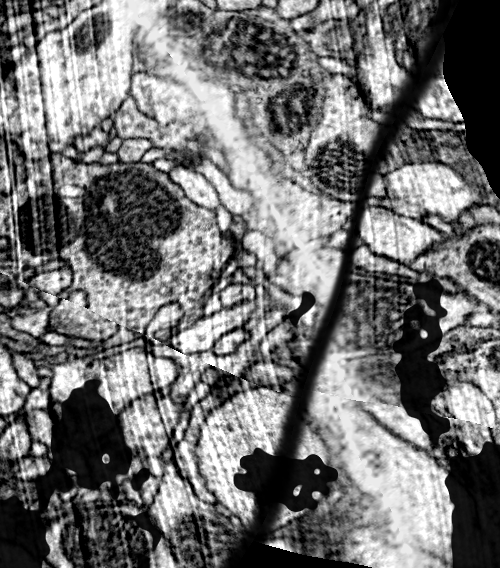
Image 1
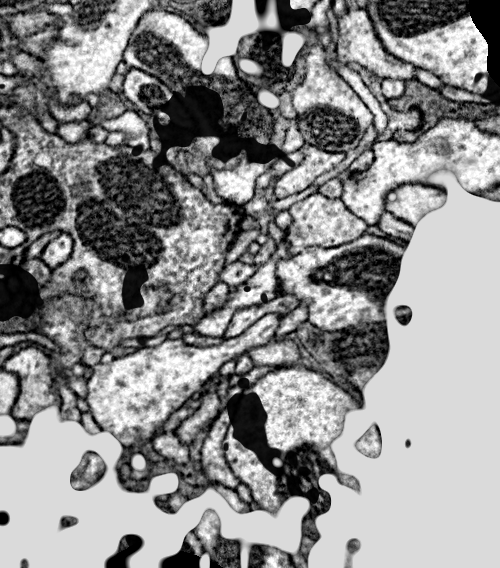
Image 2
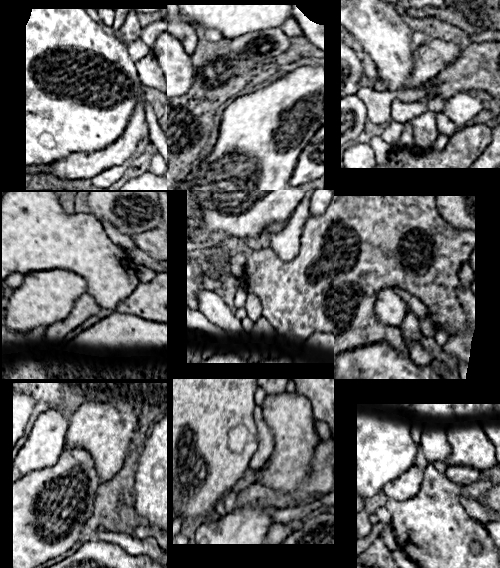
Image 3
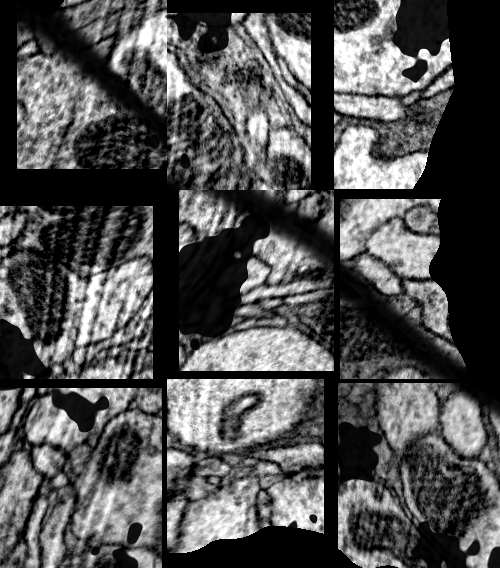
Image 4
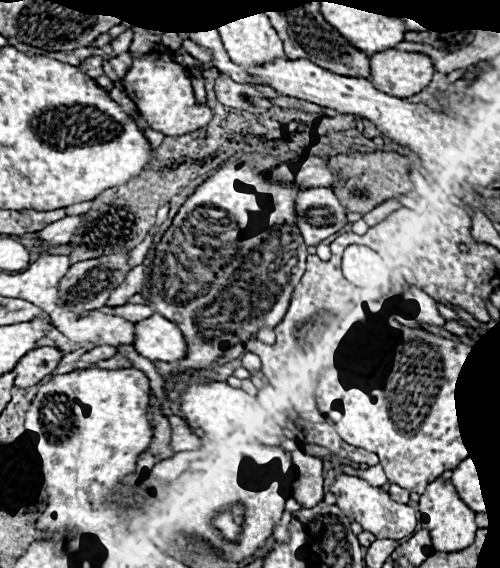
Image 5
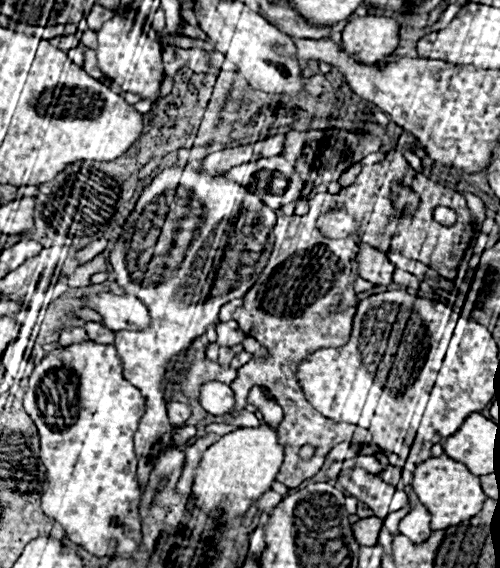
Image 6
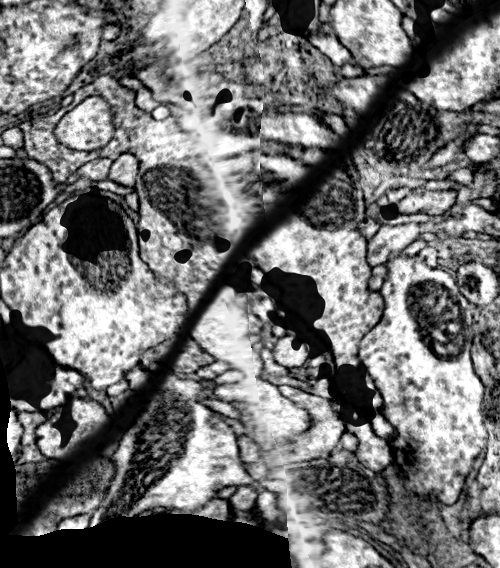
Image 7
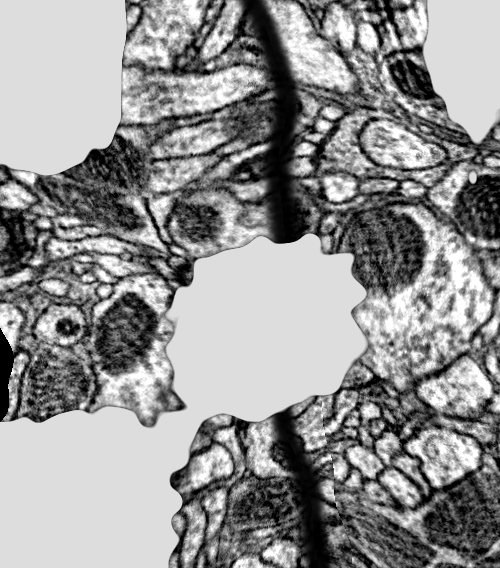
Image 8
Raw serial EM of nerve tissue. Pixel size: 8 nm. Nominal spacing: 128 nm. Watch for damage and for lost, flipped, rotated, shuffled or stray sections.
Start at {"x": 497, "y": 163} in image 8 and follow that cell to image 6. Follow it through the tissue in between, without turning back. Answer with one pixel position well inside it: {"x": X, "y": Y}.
{"x": 483, "y": 241}

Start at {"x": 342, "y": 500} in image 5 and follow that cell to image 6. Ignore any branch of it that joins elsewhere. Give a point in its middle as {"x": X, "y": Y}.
{"x": 382, "y": 499}

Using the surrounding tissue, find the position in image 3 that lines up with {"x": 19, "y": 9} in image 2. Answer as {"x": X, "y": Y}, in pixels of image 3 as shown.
{"x": 472, "y": 36}

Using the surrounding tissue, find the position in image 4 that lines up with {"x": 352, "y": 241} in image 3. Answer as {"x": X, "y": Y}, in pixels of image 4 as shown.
{"x": 91, "y": 135}

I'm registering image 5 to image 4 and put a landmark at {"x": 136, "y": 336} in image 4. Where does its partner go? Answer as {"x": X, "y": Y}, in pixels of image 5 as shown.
{"x": 316, "y": 435}

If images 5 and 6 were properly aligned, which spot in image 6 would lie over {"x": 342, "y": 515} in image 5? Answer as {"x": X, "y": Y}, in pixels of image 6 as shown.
{"x": 331, "y": 495}

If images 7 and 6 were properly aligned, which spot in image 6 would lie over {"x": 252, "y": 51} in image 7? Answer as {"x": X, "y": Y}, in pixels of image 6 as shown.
{"x": 242, "y": 123}

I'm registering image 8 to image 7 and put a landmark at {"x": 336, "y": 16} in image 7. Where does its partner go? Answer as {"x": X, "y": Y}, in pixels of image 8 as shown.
{"x": 205, "y": 20}

